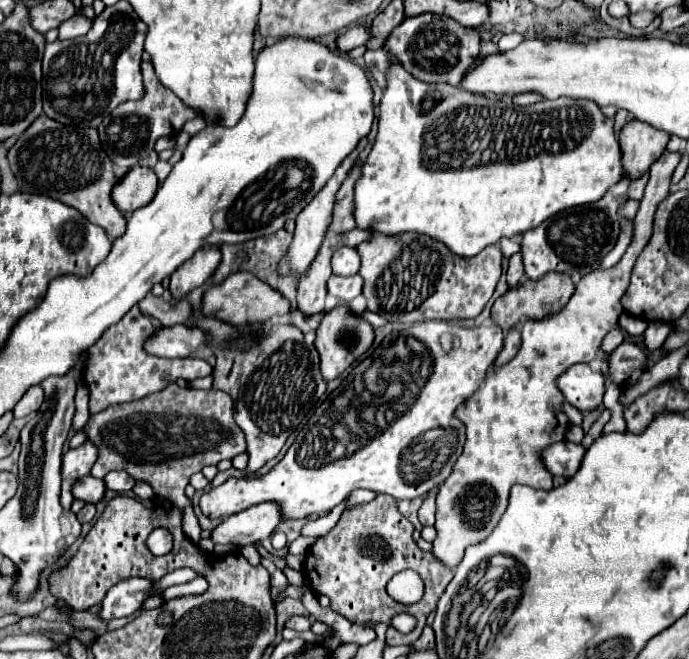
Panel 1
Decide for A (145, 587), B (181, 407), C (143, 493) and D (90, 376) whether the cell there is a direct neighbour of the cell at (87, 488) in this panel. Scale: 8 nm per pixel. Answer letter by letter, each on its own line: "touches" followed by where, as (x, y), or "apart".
A: apart
B: touches (95, 476)
C: apart
D: apart

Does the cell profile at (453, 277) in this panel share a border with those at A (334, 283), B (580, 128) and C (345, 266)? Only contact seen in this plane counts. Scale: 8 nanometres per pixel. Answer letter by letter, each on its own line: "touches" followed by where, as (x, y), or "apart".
A: touches (363, 282)
B: touches (438, 240)
C: touches (359, 258)

